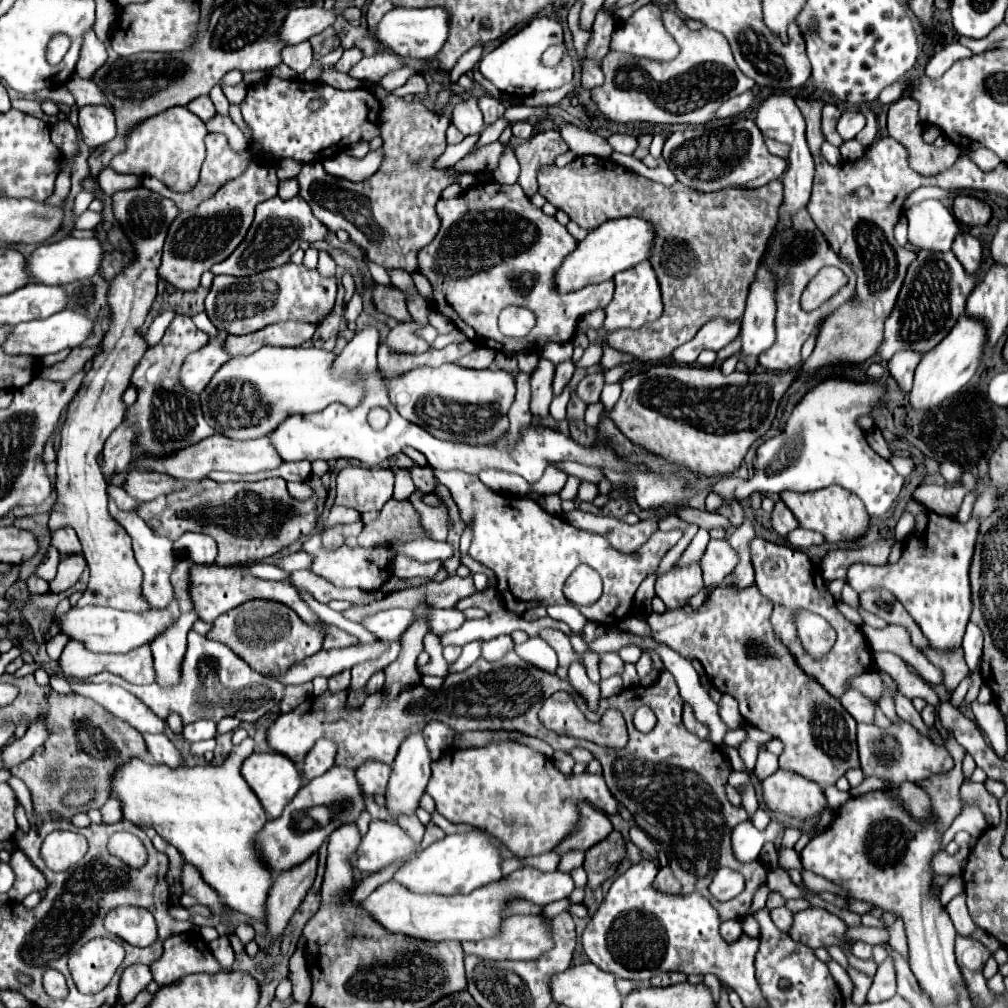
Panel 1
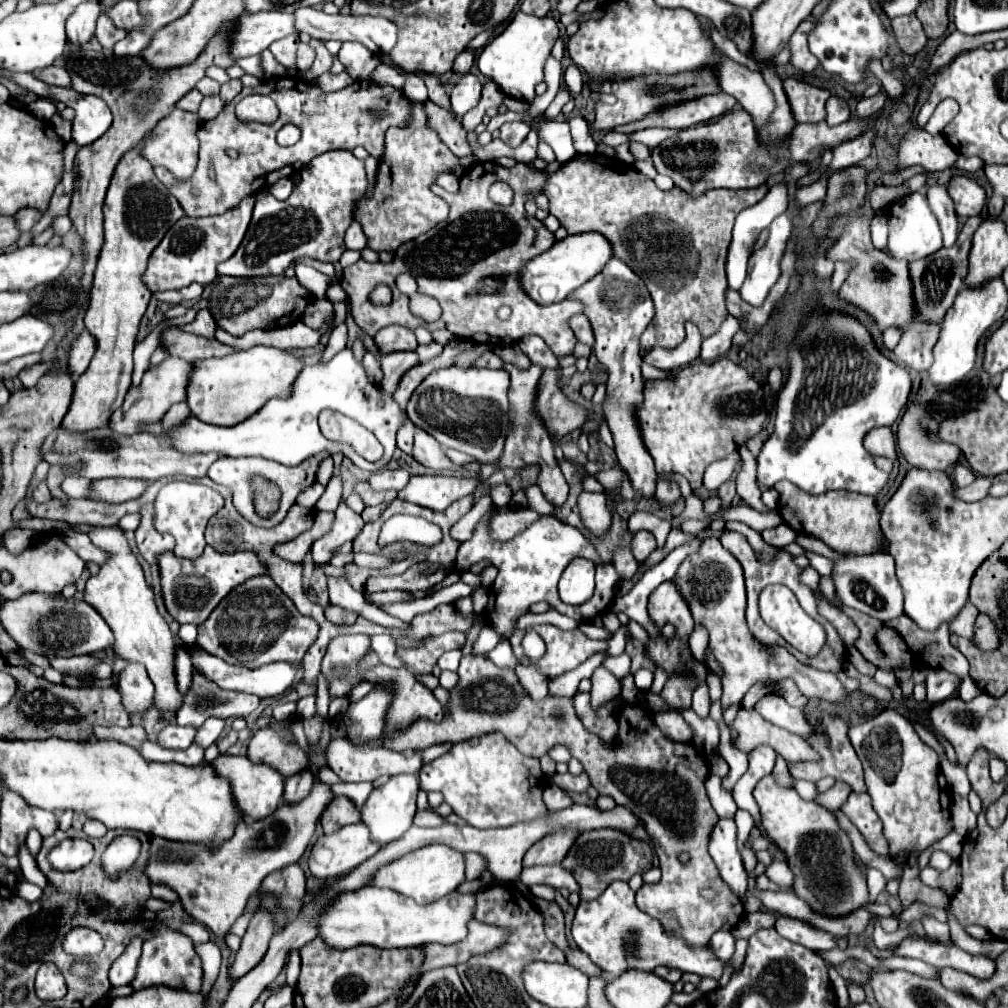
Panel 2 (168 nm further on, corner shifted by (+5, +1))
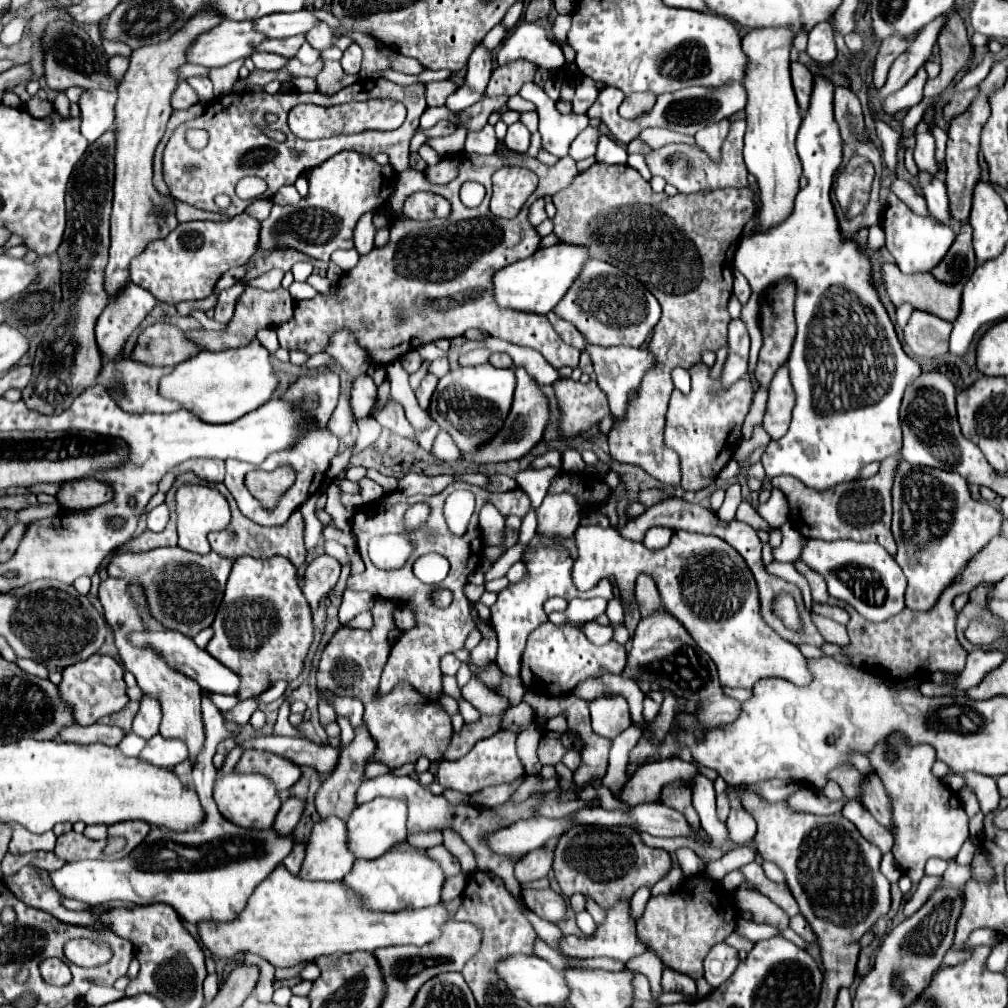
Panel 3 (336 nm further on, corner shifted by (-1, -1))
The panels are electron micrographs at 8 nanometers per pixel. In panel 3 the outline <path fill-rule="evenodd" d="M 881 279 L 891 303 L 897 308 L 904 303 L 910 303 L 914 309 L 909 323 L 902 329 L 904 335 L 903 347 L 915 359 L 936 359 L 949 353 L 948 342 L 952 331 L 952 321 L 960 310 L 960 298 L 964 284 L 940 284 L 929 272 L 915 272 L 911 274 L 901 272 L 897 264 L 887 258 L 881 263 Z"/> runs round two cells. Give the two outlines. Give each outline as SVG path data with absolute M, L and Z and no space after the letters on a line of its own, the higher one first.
M889 258L881 263L880 267L883 285L885 285L891 303L896 308L901 307L904 303L910 303L914 310L931 313L931 315L943 318L947 322L955 321L956 314L960 310L960 298L964 284L940 284L929 272L903 273L898 269L897 264Z
M914 310L909 323L902 329L903 347L915 359L936 359L949 353L948 342L952 331L952 322L944 321L931 313Z

